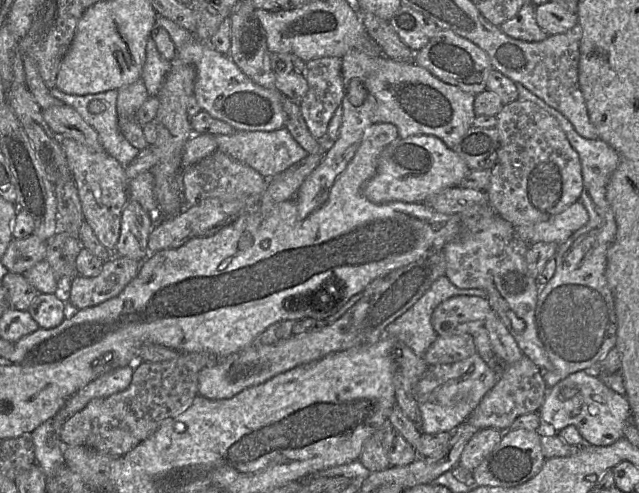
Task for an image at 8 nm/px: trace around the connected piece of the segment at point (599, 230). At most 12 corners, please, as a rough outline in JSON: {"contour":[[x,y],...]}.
{"contour":[[515,83],[579,155],[588,222],[558,246],[536,328],[548,388],[597,368],[617,340],[606,198],[620,162],[605,141]]}

